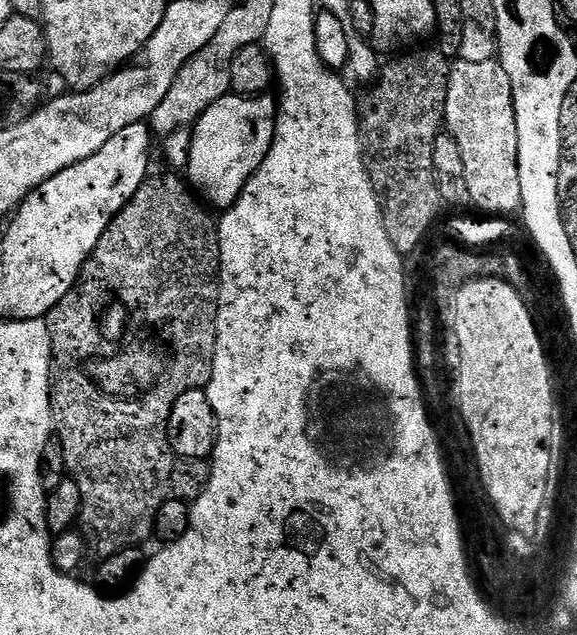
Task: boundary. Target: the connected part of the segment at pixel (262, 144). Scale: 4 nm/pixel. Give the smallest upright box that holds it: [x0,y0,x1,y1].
[187,94,277,210]

